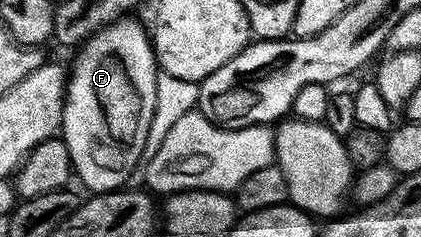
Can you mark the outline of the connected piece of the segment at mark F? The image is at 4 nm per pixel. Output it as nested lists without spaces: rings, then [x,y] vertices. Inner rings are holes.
[[[120,16],[116,18],[114,21],[108,23],[107,26],[102,26],[91,38],[88,38],[86,42],[83,43],[82,46],[78,47],[77,54],[79,54],[79,59],[75,62],[75,71],[72,69],[70,71],[68,80],[67,80],[67,92],[63,96],[63,124],[61,127],[61,137],[63,143],[67,145],[69,148],[69,156],[71,157],[71,168],[76,179],[80,178],[81,181],[84,182],[85,185],[88,186],[88,191],[94,192],[96,194],[105,194],[108,190],[118,190],[120,188],[126,187],[128,185],[127,177],[130,176],[131,173],[134,172],[135,168],[140,165],[139,158],[142,155],[142,150],[146,147],[146,138],[150,136],[150,125],[153,124],[153,116],[154,116],[154,106],[157,104],[157,78],[159,74],[159,70],[157,69],[157,63],[155,61],[155,48],[152,42],[152,39],[149,37],[149,30],[142,26],[141,23],[138,22],[137,19],[131,18],[133,16]]]

